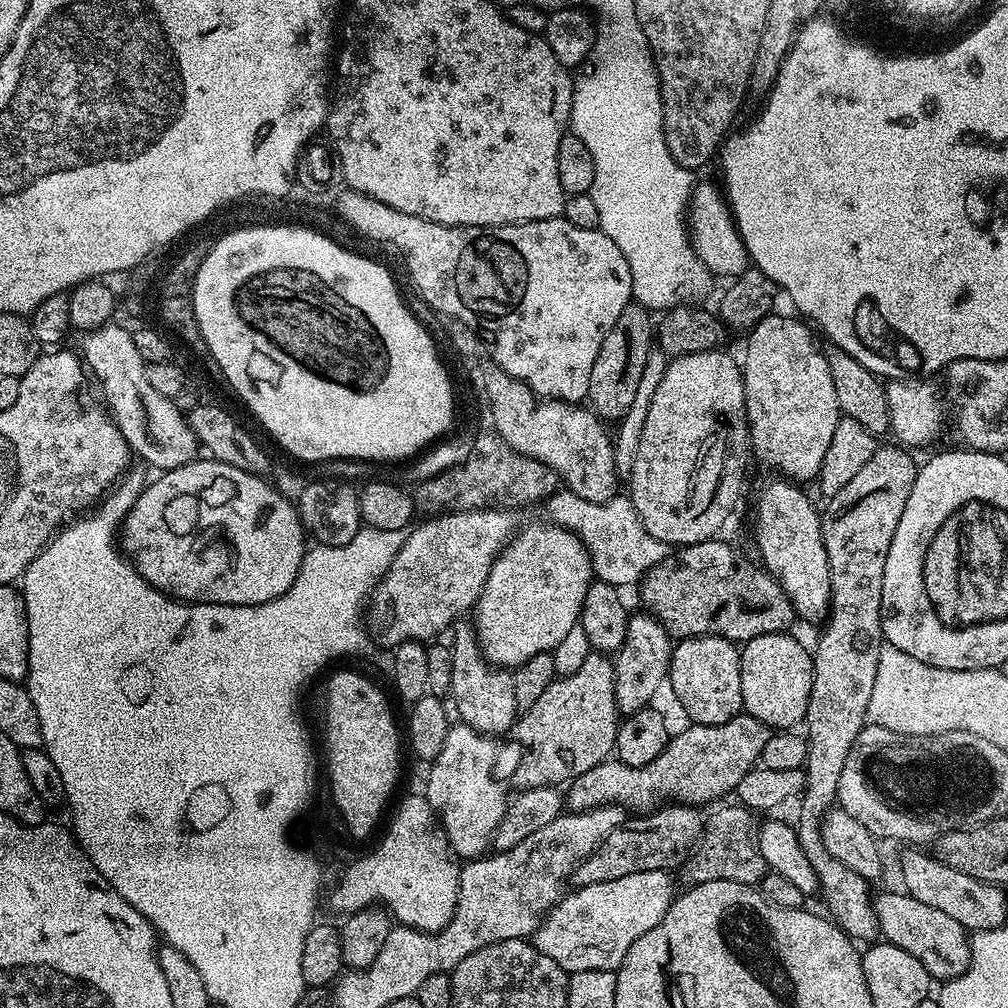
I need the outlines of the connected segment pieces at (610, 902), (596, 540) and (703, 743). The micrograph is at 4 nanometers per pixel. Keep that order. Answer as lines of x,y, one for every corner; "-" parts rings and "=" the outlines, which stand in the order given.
646,870
642,874
626,874
626,878
614,878
614,882
585,883
577,892
569,891
540,921
534,933
534,947
546,954
546,958
554,958
569,974
586,970
610,972
619,968
622,958
626,958
626,950
630,950
646,930
654,930
654,926
662,922
666,910
676,899
678,888
672,885
670,877
668,872
=
567,490
561,491
559,496
559,527
580,537
588,555
592,557
592,571
596,580
604,580
615,586
636,586
655,564
669,556
669,545
660,543
654,534
646,530
646,526
642,526
642,518
638,518
638,510
634,510
627,495
617,494
606,504
586,502
=
747,714
721,724
689,723
687,727
677,736
675,733
662,754
646,766
626,766
621,760
609,758
571,780
566,788
567,811
588,812
591,808
615,804
629,813
636,812
632,814
648,814
665,802
689,806
708,804
727,792
728,795
735,793
738,782
759,761
762,746
766,746
773,734
768,725

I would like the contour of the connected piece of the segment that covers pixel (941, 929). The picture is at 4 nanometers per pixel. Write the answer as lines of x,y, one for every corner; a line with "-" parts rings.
900,890
880,892
877,896
875,893
874,911
879,935
887,943
906,950
906,954
914,954
914,958
918,958
918,962
926,966
933,981
943,982
958,978
970,966
972,941
969,929
954,922
950,914
937,910
934,906
926,906
926,902
918,902
918,898

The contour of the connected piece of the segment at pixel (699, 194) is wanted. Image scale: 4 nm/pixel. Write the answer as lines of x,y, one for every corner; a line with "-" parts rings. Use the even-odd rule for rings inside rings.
697,183
692,189
692,199
686,213
686,227
692,242
692,248
708,271
717,277
741,276
749,267
748,251
742,242
740,232
736,228
736,220
732,216
732,209
721,189
712,184

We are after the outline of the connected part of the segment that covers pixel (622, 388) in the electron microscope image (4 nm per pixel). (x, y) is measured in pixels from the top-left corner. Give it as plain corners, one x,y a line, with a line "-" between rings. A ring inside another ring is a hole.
628,304
622,310
618,322
614,322
610,334
606,334
606,342
602,342
598,358
594,358
594,370
590,370
590,390
586,400
591,411
605,422
619,422
633,405
642,370
646,368
647,356
654,344
654,328
653,325
652,328
648,325
648,316
649,309
643,304

